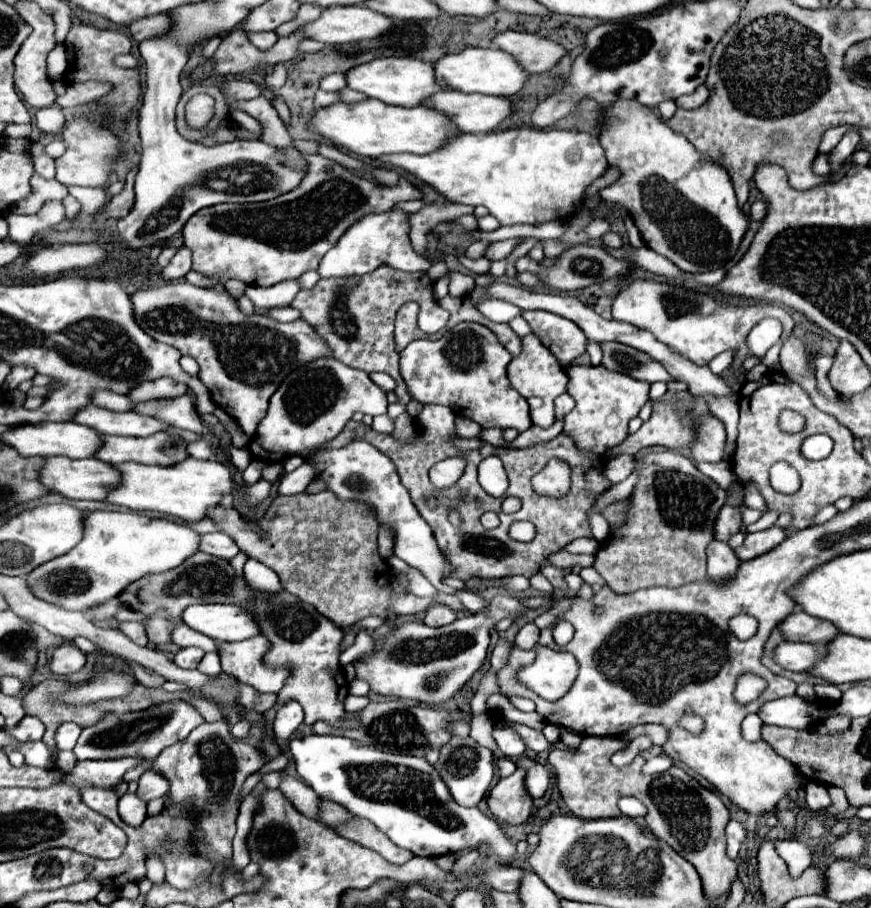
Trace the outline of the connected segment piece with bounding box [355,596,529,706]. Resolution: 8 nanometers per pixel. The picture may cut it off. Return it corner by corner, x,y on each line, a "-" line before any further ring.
509,596
509,598
493,598
489,602
489,608
485,612
477,612
477,614
469,614
469,616
461,616
457,618
453,624
449,626
441,626
441,628
429,628
423,622
405,622
395,626
395,630
385,638
383,646
375,652
375,656
371,658
363,658
359,662
355,662
357,668
357,678
363,678
369,682
371,690
387,696
387,698
413,698
419,700
423,704
429,706
439,706
445,700
449,700
451,696
455,696
463,684
481,668
485,656
487,656
487,648
489,648
489,630
501,620
501,618
509,618
509,616
521,616
525,614
529,608
521,604
521,600

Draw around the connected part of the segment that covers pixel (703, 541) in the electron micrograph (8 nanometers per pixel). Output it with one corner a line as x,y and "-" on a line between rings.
675,450
665,452
653,452
645,458
637,460
629,454
615,456
607,462
605,474
611,480
611,484
623,482
631,472
639,472
641,480
635,486
631,494
631,516
625,526
621,526
615,532
615,538
607,538
605,546
595,554
593,568
603,576
603,580
609,584
609,588
617,594
631,594
641,588
653,588
653,586
669,586
679,588
683,584
701,582
707,578
705,564
707,564
707,546
713,542
713,526
717,520
717,514
721,506
727,500
727,492
719,488
711,478
701,474
697,466
683,454

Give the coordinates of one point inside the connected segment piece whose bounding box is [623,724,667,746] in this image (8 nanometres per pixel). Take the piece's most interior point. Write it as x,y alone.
657,733

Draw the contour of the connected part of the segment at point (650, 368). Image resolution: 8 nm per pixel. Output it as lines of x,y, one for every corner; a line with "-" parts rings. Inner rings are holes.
601,342
599,346
603,352
605,368
645,382
657,382
657,380
667,382
667,370
659,362
651,360
651,356
647,356
645,352
629,348
621,342

